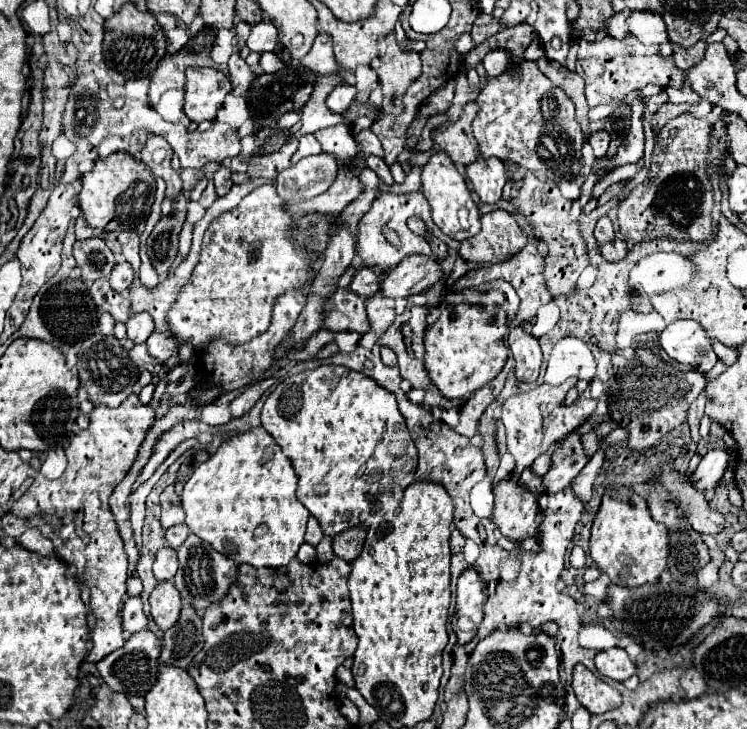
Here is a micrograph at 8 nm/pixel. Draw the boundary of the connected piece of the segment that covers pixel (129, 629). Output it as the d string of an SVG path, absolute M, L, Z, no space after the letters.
M129 597L125 601L123 611L121 611L121 621L123 621L123 631L127 635L147 629L147 617L143 613L143 605L141 605L139 597Z

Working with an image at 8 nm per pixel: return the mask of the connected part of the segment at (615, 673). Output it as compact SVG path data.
M613 647L609 651L597 653L595 667L599 669L601 675L615 679L615 681L625 681L631 675L635 675L635 671L637 671L637 665L629 659L625 649L621 649L621 647Z

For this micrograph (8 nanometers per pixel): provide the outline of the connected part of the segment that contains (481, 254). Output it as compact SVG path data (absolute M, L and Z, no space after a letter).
M493 211L481 215L481 231L461 243L459 255L471 265L489 265L507 259L527 245L527 235L507 211Z

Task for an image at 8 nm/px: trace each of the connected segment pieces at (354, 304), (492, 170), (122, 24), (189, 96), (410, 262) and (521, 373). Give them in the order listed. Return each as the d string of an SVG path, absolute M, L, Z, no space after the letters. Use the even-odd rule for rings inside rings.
M337 289L325 303L325 329L329 331L369 331L365 301L349 289Z
M477 159L465 167L465 175L483 203L491 205L501 199L501 189L507 177L505 165L499 159Z
M127 3L121 7L119 13L115 13L111 19L105 21L103 53L105 53L107 65L119 71L125 79L147 77L167 55L167 37L161 25L157 23L155 15L151 15L149 11L139 11L135 5Z
M187 67L185 75L185 115L195 123L215 119L227 91L231 91L231 81L221 71L205 67Z
M411 255L403 259L395 269L387 271L381 281L379 295L389 299L407 299L421 293L441 279L441 269L437 261L425 255Z
M521 327L507 335L509 349L515 359L515 377L521 383L533 383L541 369L541 347L539 341L525 333Z

